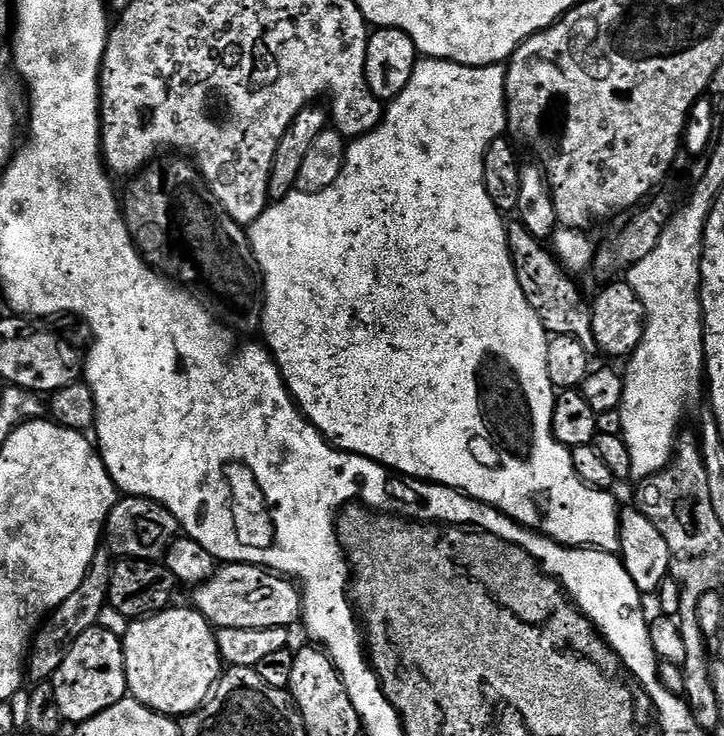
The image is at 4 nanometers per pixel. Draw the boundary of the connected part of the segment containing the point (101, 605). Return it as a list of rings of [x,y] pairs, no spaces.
[[[107,551],[97,552],[86,578],[82,578],[82,586],[53,610],[52,615],[45,619],[40,625],[31,645],[30,645],[30,663],[27,665],[26,672],[29,677],[33,676],[33,681],[48,682],[52,675],[62,666],[66,654],[70,654],[70,646],[86,634],[86,630],[97,627],[101,623],[100,611],[105,611],[108,602],[108,587],[110,586],[110,574],[114,560]]]

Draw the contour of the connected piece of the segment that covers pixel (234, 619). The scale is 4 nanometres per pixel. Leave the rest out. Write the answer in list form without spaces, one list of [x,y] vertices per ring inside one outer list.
[[[225,563],[217,567],[212,577],[204,584],[195,585],[191,603],[196,611],[200,612],[213,628],[219,630],[270,630],[271,628],[293,627],[292,623],[299,621],[302,616],[302,592],[289,577],[270,572],[256,564]]]

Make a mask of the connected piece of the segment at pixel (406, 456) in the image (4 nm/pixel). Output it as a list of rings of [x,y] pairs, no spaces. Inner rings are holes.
[[[427,58],[417,59],[416,69],[406,82],[406,90],[398,94],[385,107],[384,116],[380,120],[380,125],[365,136],[355,137],[346,147],[346,158],[334,186],[326,186],[326,190],[321,192],[298,192],[293,191],[286,194],[282,200],[269,203],[268,209],[254,221],[247,225],[248,244],[252,248],[252,253],[256,259],[256,264],[260,267],[262,277],[262,299],[264,301],[264,318],[262,321],[263,343],[273,359],[282,378],[287,386],[289,394],[296,402],[296,407],[303,412],[305,418],[318,429],[320,433],[328,439],[328,443],[333,448],[340,448],[350,454],[358,454],[362,458],[370,458],[378,462],[384,468],[390,468],[393,472],[413,480],[423,480],[429,484],[440,484],[444,488],[455,488],[457,492],[463,492],[472,500],[477,500],[483,504],[489,504],[491,508],[499,508],[505,518],[512,524],[520,524],[523,528],[530,528],[534,532],[539,532],[541,536],[549,536],[554,542],[563,544],[565,548],[575,548],[577,550],[595,550],[598,552],[611,552],[613,554],[620,551],[620,513],[621,509],[616,508],[616,500],[612,497],[611,491],[592,488],[582,478],[576,476],[574,462],[572,461],[573,449],[562,446],[552,433],[552,419],[554,418],[554,402],[558,395],[557,389],[552,387],[550,374],[546,374],[546,350],[548,349],[549,334],[542,326],[538,314],[534,314],[534,306],[526,302],[526,294],[522,294],[522,286],[518,286],[518,274],[514,274],[514,262],[510,258],[508,249],[508,230],[505,217],[496,209],[494,202],[490,202],[490,194],[486,194],[484,185],[484,159],[486,150],[490,142],[501,139],[505,135],[508,126],[507,104],[504,97],[504,87],[506,86],[507,74],[504,64],[491,64],[485,68],[471,68],[465,64],[455,64],[449,60],[430,60]]]

